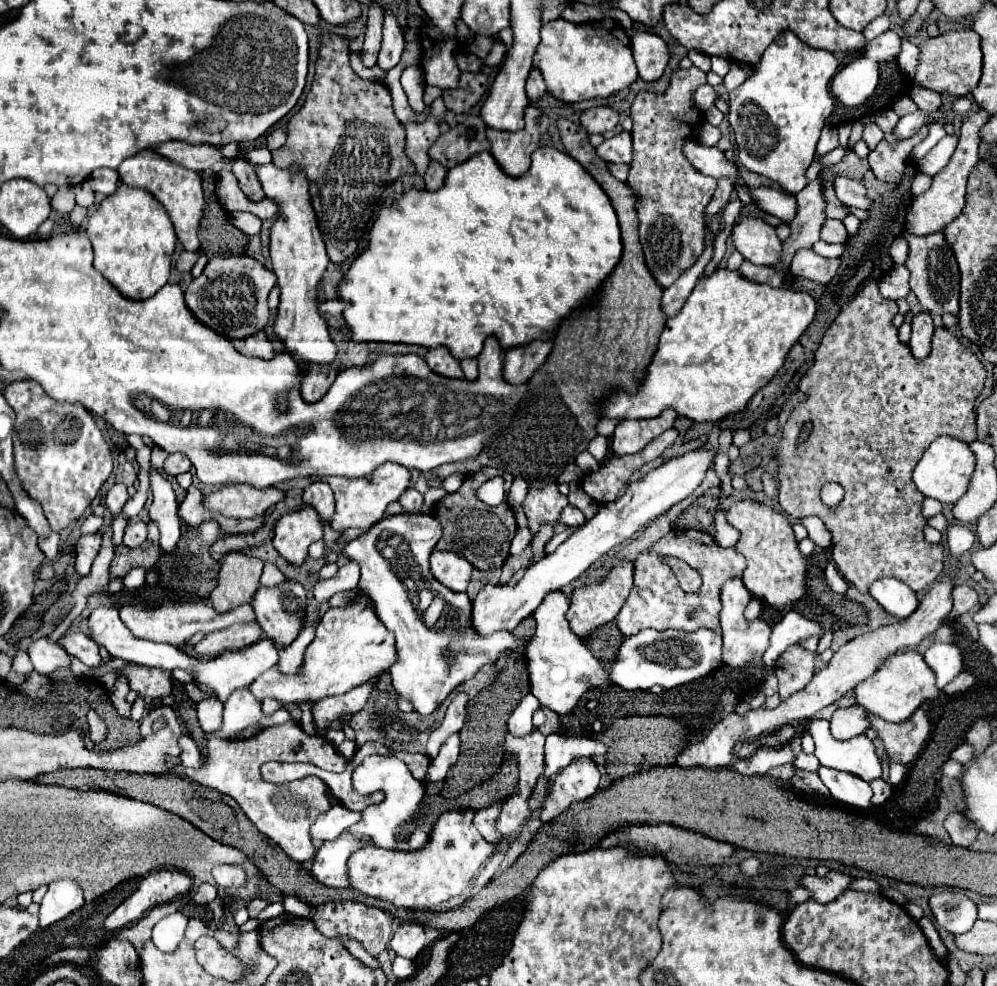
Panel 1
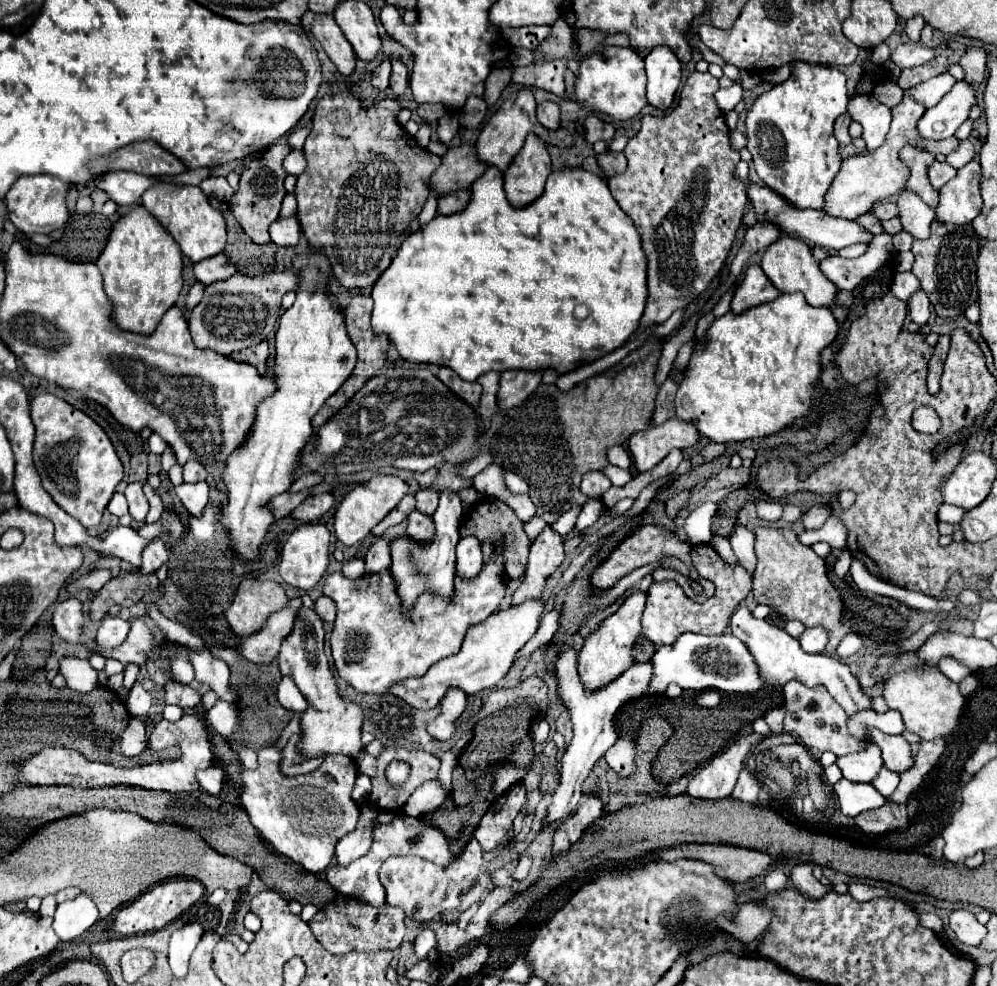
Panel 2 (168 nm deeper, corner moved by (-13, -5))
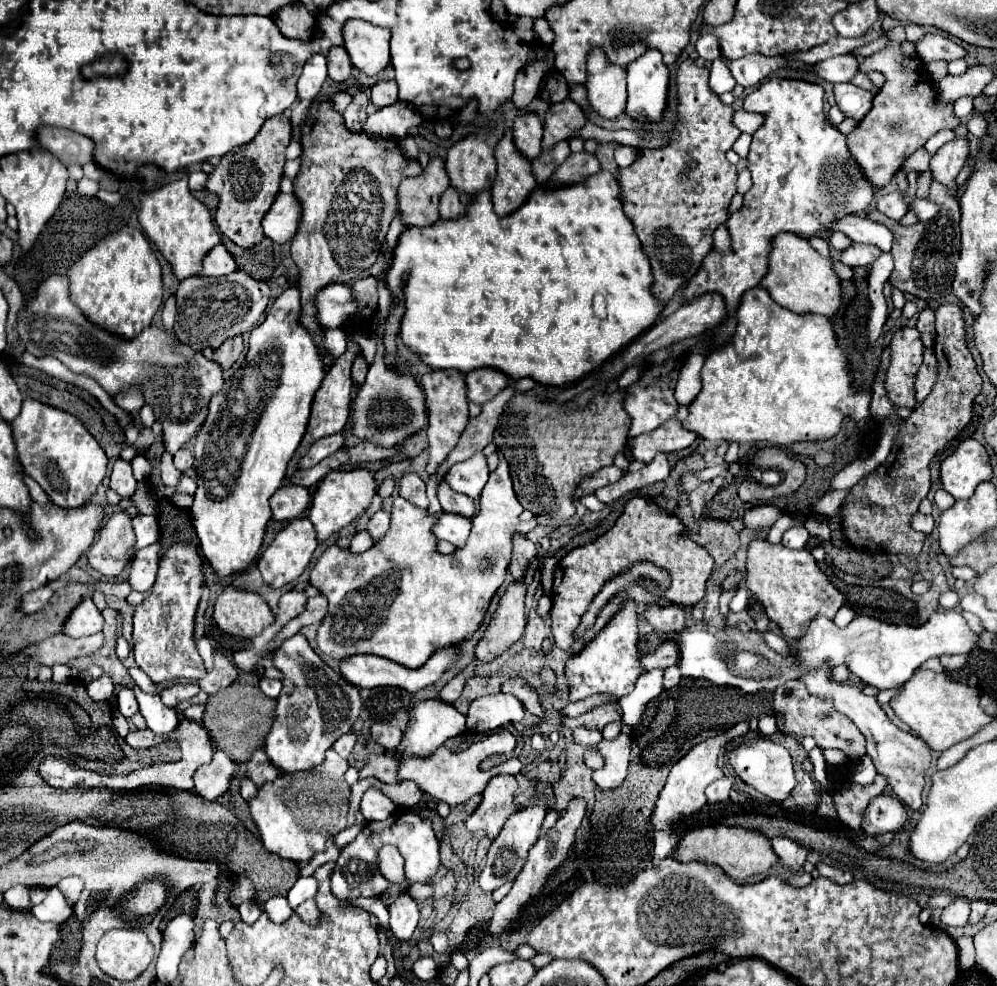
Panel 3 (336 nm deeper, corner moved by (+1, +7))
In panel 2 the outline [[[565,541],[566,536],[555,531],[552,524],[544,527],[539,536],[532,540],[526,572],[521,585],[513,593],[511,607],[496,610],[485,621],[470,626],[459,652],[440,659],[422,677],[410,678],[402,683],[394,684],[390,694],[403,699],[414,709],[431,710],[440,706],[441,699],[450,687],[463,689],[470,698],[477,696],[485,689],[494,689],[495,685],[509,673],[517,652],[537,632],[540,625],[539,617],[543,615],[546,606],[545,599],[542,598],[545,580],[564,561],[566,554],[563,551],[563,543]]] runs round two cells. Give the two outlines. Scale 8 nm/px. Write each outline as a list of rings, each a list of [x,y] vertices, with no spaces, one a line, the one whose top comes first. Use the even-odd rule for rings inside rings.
[[[548,524],[544,527],[541,533],[539,533],[539,536],[535,538],[535,540],[532,540],[530,551],[528,553],[526,572],[523,576],[523,581],[521,581],[521,585],[519,585],[515,593],[513,593],[512,605],[527,602],[529,599],[542,598],[545,580],[556,571],[557,567],[559,567],[565,559],[566,554],[563,551],[563,543],[565,541],[566,536],[555,531],[552,524]]]
[[[529,599],[527,602],[512,605],[509,609],[496,610],[485,621],[470,626],[462,641],[461,649],[450,657],[440,659],[425,675],[410,678],[394,684],[390,694],[396,695],[418,710],[431,710],[440,706],[440,701],[450,687],[459,687],[470,698],[485,689],[494,689],[515,662],[517,652],[537,632],[539,617],[545,611],[545,599]]]

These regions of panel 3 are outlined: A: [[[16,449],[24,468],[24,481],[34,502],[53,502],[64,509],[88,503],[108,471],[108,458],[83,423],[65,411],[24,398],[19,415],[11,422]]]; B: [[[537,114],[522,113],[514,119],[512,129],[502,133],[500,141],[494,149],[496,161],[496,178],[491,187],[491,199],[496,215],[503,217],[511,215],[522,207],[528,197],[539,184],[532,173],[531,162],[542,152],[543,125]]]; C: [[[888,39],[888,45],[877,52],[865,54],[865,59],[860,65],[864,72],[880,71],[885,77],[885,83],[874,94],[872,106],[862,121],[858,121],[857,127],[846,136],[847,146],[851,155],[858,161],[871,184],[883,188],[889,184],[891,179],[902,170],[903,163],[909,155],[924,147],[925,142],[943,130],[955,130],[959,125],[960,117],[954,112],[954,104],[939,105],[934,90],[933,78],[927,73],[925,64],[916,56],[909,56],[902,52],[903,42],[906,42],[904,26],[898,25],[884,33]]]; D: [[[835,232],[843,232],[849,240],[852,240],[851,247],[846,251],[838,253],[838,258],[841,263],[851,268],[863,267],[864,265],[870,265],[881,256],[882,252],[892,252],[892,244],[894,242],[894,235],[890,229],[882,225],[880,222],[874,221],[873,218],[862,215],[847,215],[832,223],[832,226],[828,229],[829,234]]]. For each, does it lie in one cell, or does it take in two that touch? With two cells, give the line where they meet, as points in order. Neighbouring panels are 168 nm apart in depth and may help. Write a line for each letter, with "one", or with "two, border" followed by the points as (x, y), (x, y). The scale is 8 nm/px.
A: two, border (25, 474), (30, 476), (42, 488), (50, 501)
B: two, border (512, 129), (512, 142), (515, 148), (530, 162)
C: one
D: two, border (852, 242), (872, 244), (882, 251)

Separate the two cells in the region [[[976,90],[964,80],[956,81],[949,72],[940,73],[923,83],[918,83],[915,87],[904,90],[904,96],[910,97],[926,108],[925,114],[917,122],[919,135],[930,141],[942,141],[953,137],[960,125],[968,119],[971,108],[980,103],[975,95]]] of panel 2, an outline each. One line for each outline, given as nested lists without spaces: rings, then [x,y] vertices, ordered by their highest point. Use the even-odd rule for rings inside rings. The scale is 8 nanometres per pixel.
[[[949,72],[940,73],[923,83],[918,83],[915,87],[904,90],[904,96],[910,97],[926,109],[930,109],[930,107],[937,105],[947,92],[951,91],[955,83],[955,77]]]
[[[956,81],[943,99],[925,110],[917,122],[917,132],[930,141],[942,141],[953,137],[957,129],[968,119],[971,108],[980,103],[974,86],[966,81]]]

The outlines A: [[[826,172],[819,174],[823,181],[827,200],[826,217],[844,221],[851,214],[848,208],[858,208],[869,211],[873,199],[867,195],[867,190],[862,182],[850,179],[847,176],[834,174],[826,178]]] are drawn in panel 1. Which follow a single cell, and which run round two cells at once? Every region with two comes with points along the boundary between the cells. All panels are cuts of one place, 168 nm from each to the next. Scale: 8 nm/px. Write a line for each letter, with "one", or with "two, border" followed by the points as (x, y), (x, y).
A: two, border (831, 178), (831, 186), (835, 196), (847, 208)

